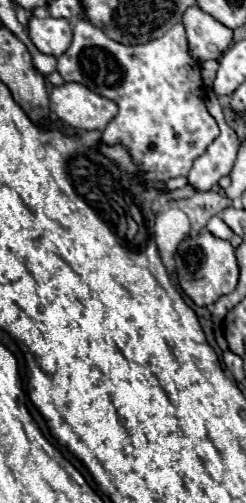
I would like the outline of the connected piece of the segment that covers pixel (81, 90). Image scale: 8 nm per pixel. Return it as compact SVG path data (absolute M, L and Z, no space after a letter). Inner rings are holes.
M64 83L50 95L50 113L66 127L102 131L118 115L118 105L80 83Z

